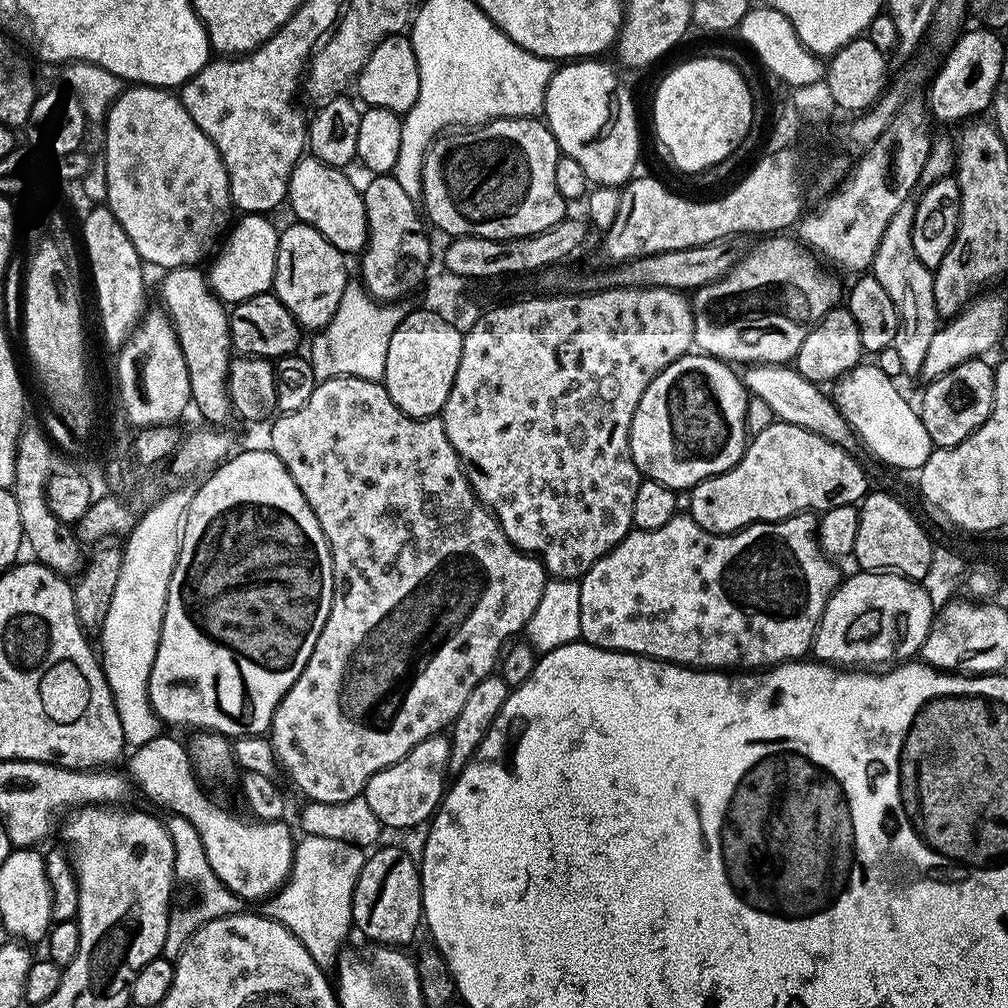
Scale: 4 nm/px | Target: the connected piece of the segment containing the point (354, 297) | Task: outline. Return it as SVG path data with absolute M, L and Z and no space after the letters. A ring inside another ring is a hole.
M350 280L342 292L342 301L338 304L334 318L315 335L317 337L312 342L312 348L308 350L309 364L317 381L336 376L381 381L384 377L390 337L410 311L409 305L406 305L404 302L374 300L361 281Z

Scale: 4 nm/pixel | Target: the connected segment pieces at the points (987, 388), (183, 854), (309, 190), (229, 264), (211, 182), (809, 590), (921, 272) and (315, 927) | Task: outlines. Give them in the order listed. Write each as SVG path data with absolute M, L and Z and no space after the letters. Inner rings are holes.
M984 358L967 360L927 385L928 389L918 403L918 411L922 426L926 426L926 434L930 434L935 447L958 446L958 442L970 438L970 434L974 434L974 430L978 430L978 426L990 418L990 410L994 406L996 373L988 362Z
M171 817L167 821L168 833L171 834L171 841L175 852L175 879L194 884L200 900L192 906L182 909L179 914L169 913L167 922L166 942L163 944L161 957L169 962L175 962L180 957L184 944L193 933L201 926L214 918L228 916L230 913L239 912L242 908L242 901L239 896L233 894L228 887L213 872L206 858L205 848L198 838L197 828L184 817Z
M305 155L294 166L294 170L288 179L288 198L287 207L292 207L292 212L297 221L301 224L309 224L314 230L318 230L318 234L322 234L322 238L326 238L332 243L339 252L351 254L351 252L360 252L364 248L364 244L369 243L368 223L366 222L366 206L364 205L364 197L359 187L355 188L350 181L344 177L345 173L339 168L326 166L315 156Z
M244 214L239 218L241 220L238 222L236 220L231 225L223 241L224 249L220 248L215 253L217 256L212 269L207 269L206 272L212 295L228 306L240 304L246 298L254 298L254 294L272 292L276 282L278 242L280 241L278 228L275 228L268 221L271 219L264 214Z
M125 87L108 109L102 128L102 157L107 172L105 203L134 243L141 261L160 266L162 270L197 265L200 258L215 249L216 240L221 239L231 221L229 176L217 147L199 130L179 95L167 88Z
M799 512L797 516L788 516L785 520L750 524L746 528L741 528L739 532L717 534L715 532L707 532L702 526L698 526L698 522L694 522L691 515L678 514L674 518L670 518L670 522L666 522L666 526L658 526L658 530L633 530L629 532L626 538L622 538L622 542L618 542L618 546L614 546L605 556L598 558L598 562L594 562L590 566L590 570L586 575L579 577L580 593L582 594L580 640L585 644L594 644L598 648L611 648L614 652L633 652L635 656L649 656L652 660L667 660L670 664L682 664L690 668L702 668L705 670L763 670L778 664L787 664L791 661L807 657L812 651L812 639L816 633L818 622L826 610L826 602L832 597L833 590L836 589L836 585L842 579L842 573L836 569L839 567L825 556L823 550L820 548L820 543L816 541L816 522L817 517L813 513Z
M905 206L900 208L898 214L894 214L894 218L890 218L890 226L886 226L886 230L882 234L882 242L878 242L878 250L872 259L870 272L871 275L878 278L878 282L882 282L882 287L886 289L886 294L890 294L890 302L894 302L894 310L898 310L900 329L894 338L892 347L898 350L905 373L908 376L914 376L914 378L919 377L922 370L922 362L926 362L926 350L930 350L930 342L933 340L938 327L938 317L934 306L933 269L922 266L922 262L918 262L918 254L914 254L911 207Z
M303 835L296 843L295 858L289 882L273 893L265 903L265 915L286 926L305 946L315 964L325 972L331 971L339 960L339 953L348 932L352 930L353 887L366 859L365 851L352 843L325 836Z

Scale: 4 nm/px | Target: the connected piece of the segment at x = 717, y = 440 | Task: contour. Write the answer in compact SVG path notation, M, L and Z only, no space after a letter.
M689 354L666 366L666 370L662 370L662 374L646 386L646 394L642 394L642 402L638 402L638 410L634 410L634 422L630 426L630 454L641 477L662 482L673 490L690 490L706 478L733 468L742 458L750 439L746 426L749 399L750 393L737 369L714 356Z

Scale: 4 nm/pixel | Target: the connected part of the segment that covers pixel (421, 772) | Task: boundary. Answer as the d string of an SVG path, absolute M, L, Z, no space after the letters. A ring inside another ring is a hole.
M437 734L414 746L401 760L378 770L365 782L362 795L385 829L423 825L435 813L446 791L444 771L448 768L448 760L449 737Z

